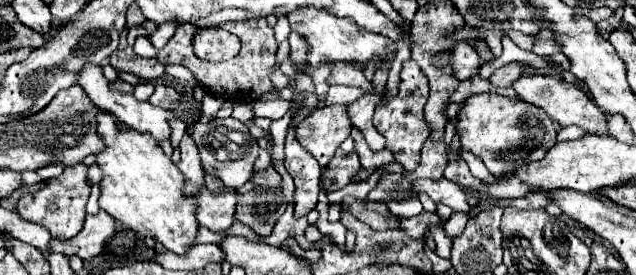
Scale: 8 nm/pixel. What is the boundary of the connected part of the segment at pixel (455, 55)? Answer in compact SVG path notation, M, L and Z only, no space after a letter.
M457 42L455 48L451 48L449 64L451 64L451 70L453 70L451 74L457 80L467 80L469 76L475 76L475 70L479 66L479 56L469 44Z

